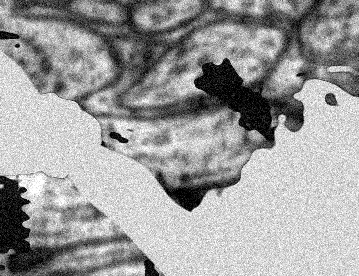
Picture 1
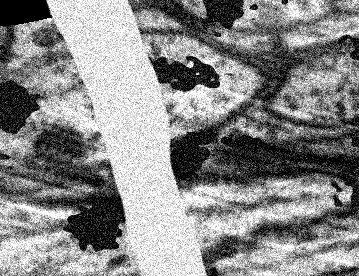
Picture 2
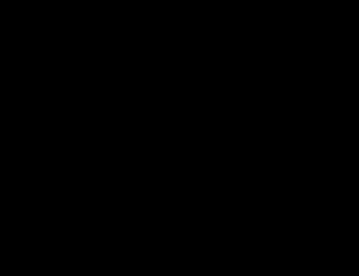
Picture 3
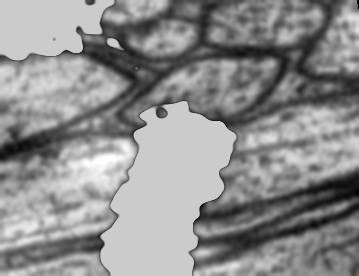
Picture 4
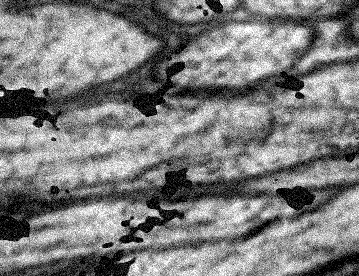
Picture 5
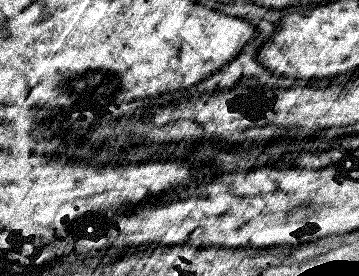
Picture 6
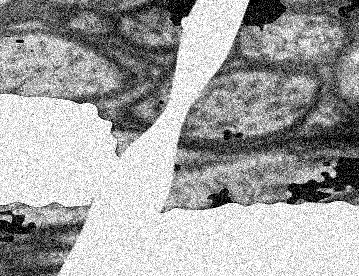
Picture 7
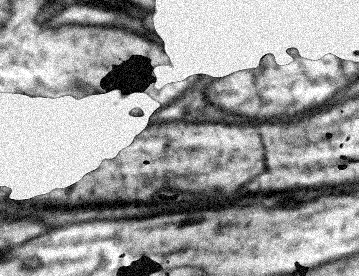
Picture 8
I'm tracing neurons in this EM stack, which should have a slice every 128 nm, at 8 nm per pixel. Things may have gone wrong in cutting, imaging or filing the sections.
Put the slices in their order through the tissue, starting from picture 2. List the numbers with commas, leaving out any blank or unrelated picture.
2, 6, 8, 5, 4, 7, 1

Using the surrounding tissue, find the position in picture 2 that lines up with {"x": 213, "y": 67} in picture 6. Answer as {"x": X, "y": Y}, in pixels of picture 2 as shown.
{"x": 219, "y": 111}

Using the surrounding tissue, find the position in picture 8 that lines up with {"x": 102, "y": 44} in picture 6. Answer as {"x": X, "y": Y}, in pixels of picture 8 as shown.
{"x": 70, "y": 76}

